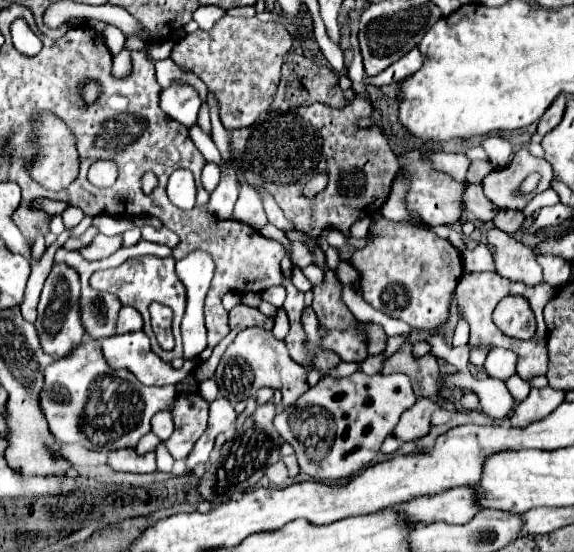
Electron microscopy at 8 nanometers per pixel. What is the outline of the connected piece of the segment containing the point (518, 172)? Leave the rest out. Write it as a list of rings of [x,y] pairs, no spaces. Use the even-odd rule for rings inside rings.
[[[519,149],[507,167],[495,169],[483,179],[483,191],[499,209],[521,211],[529,203],[529,199],[533,199],[537,193],[545,191],[551,185],[551,173],[551,165],[545,159],[535,159],[527,149]],[[531,171],[541,173],[541,183],[533,194],[519,193],[524,172]]]

